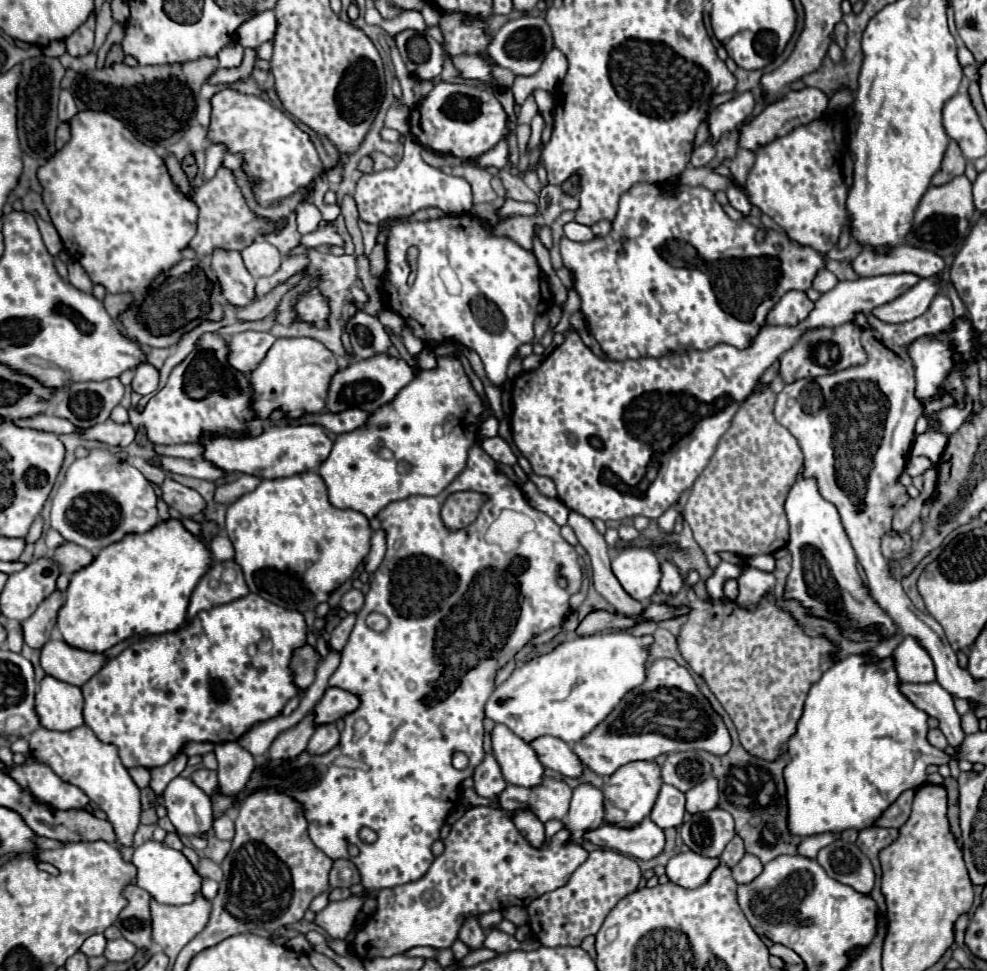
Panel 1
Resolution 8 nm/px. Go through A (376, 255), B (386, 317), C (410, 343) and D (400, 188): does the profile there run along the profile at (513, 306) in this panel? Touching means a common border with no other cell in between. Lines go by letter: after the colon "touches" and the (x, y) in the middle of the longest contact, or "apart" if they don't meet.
A: touches (386, 260)
B: touches (395, 313)
C: touches (414, 334)
D: touches (457, 215)

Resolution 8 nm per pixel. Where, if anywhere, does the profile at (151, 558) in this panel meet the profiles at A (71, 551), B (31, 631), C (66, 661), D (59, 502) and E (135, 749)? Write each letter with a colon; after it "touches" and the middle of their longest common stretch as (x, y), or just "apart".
A: touches (84, 566)
B: touches (58, 611)
C: touches (78, 647)
D: touches (127, 535)
E: touches (166, 632)

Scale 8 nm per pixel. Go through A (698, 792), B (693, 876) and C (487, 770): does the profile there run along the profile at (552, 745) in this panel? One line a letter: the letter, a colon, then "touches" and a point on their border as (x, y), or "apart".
A: apart
B: apart
C: apart

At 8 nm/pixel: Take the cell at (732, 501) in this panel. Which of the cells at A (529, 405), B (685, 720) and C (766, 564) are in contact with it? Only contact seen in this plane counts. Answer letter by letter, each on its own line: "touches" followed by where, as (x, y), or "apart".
A: touches (719, 439)
B: apart
C: touches (758, 554)

